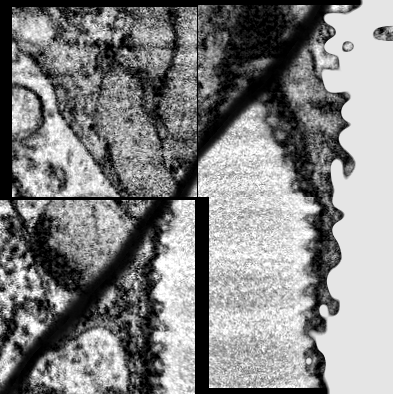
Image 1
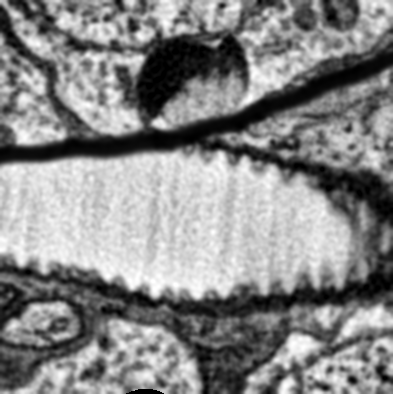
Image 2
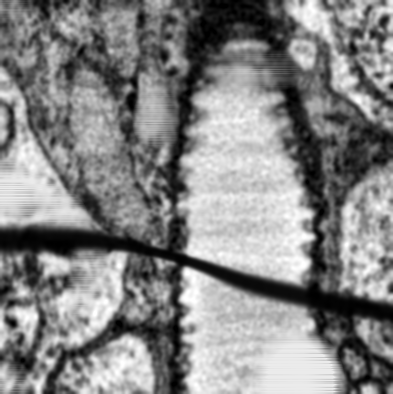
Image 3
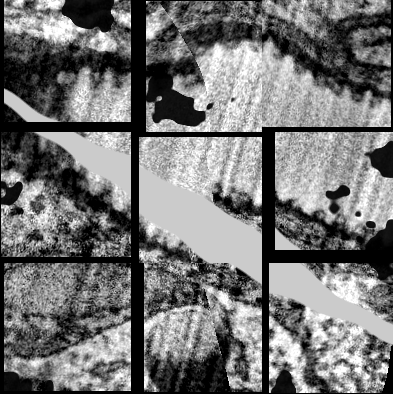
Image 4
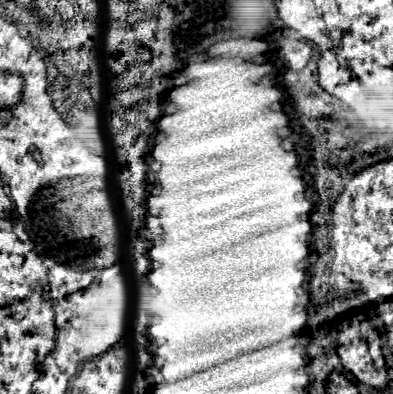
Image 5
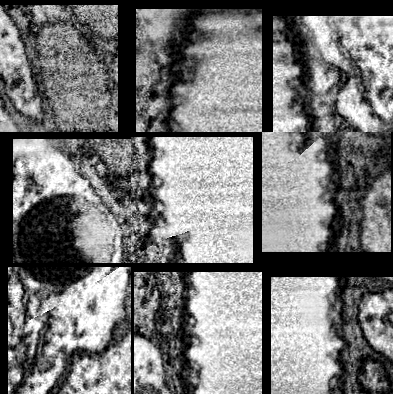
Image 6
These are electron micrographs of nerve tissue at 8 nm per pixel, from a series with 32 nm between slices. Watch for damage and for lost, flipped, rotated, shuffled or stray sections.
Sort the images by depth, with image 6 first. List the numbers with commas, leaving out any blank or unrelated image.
6, 2, 4, 5, 3, 1

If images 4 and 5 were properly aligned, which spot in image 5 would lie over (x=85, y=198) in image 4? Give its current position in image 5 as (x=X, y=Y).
(x=163, y=90)

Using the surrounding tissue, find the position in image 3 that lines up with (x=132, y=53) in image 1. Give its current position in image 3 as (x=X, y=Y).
(x=102, y=56)

